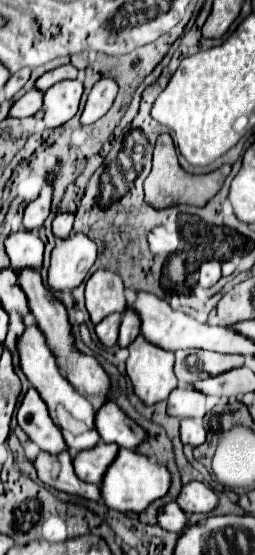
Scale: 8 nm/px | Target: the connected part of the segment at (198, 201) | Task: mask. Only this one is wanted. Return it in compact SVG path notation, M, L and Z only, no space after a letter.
M161 134L157 138L155 144L155 152L153 152L153 170L145 180L145 200L153 206L153 208L167 208L173 204L193 204L193 206L205 206L211 200L211 190L213 194L217 194L225 182L225 178L229 176L231 166L223 164L221 168L217 168L215 172L203 174L203 176L193 176L187 174L179 162L177 162L177 152L175 152L175 144L171 140L169 134Z

